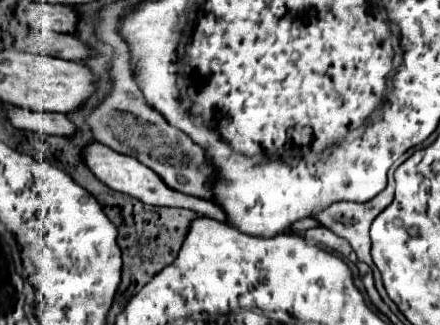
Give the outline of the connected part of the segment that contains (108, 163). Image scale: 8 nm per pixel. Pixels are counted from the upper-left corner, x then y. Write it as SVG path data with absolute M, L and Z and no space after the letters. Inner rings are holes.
M92 143L90 147L84 149L84 161L86 165L94 171L94 175L104 183L108 185L110 189L114 191L120 191L120 193L126 193L134 199L140 199L142 203L146 205L156 205L156 207L180 207L180 209L190 209L190 211L196 211L204 217L210 217L210 219L216 219L220 223L228 223L228 217L226 213L216 205L216 203L210 203L210 201L202 201L198 197L190 197L190 195L182 195L174 189L170 189L164 179L154 173L152 169L148 169L146 165L142 165L140 161L134 161L134 157L126 157L122 153L116 153L114 149L102 145L102 143Z

